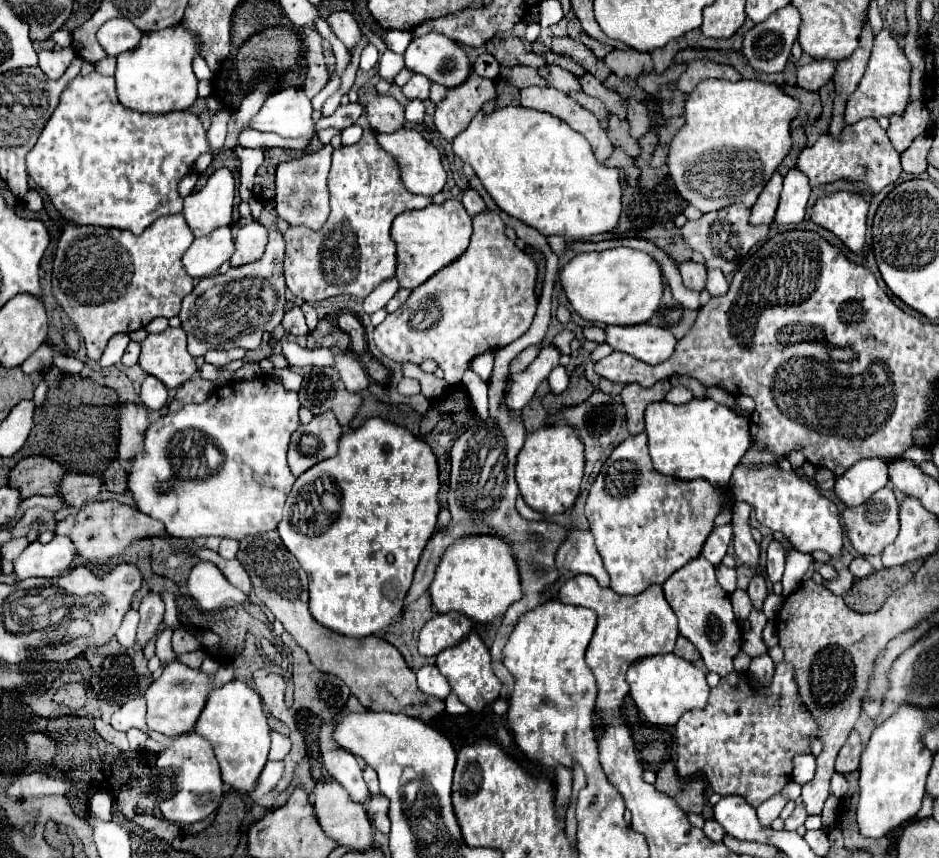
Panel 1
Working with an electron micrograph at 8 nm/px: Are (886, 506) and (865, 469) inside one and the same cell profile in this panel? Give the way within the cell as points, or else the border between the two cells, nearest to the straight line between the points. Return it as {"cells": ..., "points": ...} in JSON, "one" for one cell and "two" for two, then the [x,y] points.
{"cells":"two","points":[[846,507],[861,506],[864,502],[867,502],[872,497],[872,494],[875,494],[878,490],[880,490],[880,488],[885,488],[889,486]]}

